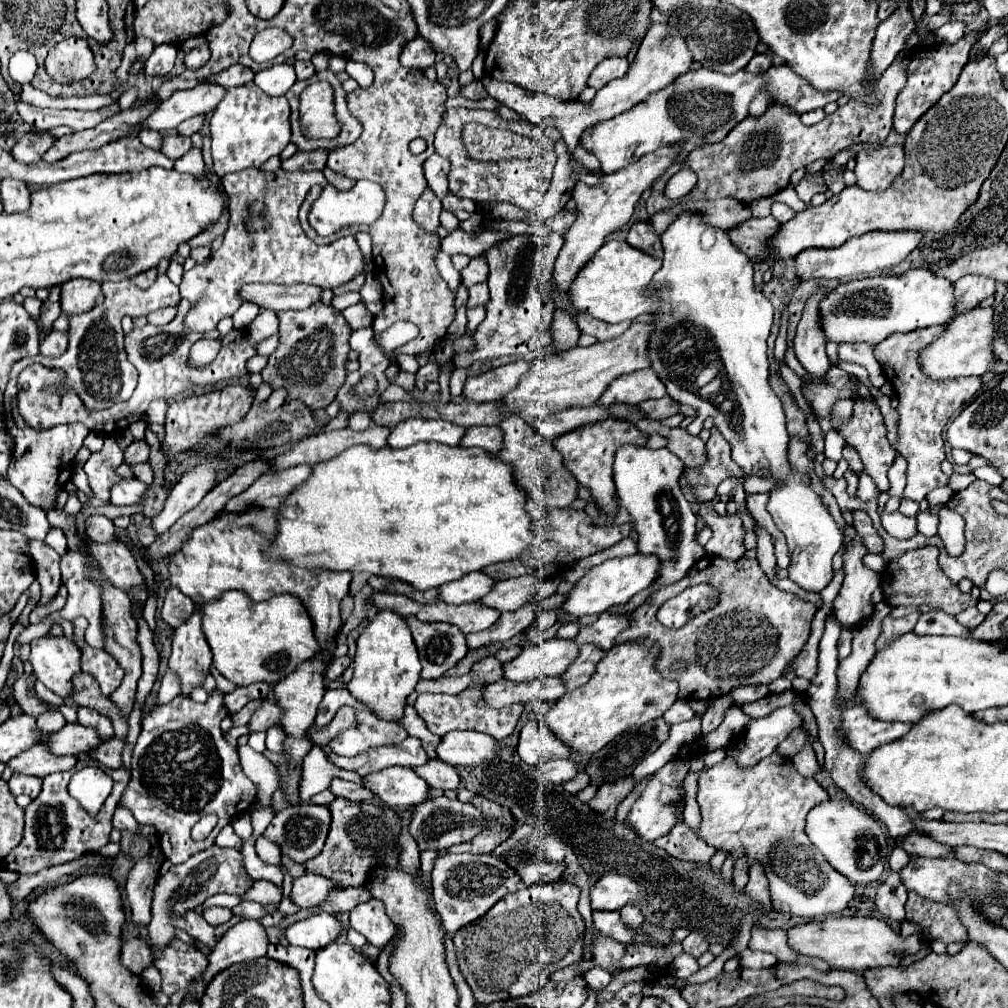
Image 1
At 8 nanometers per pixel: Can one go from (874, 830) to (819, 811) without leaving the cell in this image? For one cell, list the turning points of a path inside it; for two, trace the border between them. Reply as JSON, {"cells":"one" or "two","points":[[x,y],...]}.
{"cells":"one","points":[[847,816]]}

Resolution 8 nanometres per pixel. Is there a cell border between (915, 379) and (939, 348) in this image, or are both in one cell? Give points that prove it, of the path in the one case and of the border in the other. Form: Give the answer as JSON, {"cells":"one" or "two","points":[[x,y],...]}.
{"cells":"two","points":[[943,326],[943,331],[939,334],[939,337],[929,342],[925,349],[919,350],[917,360],[922,373],[934,381],[981,376]]}

